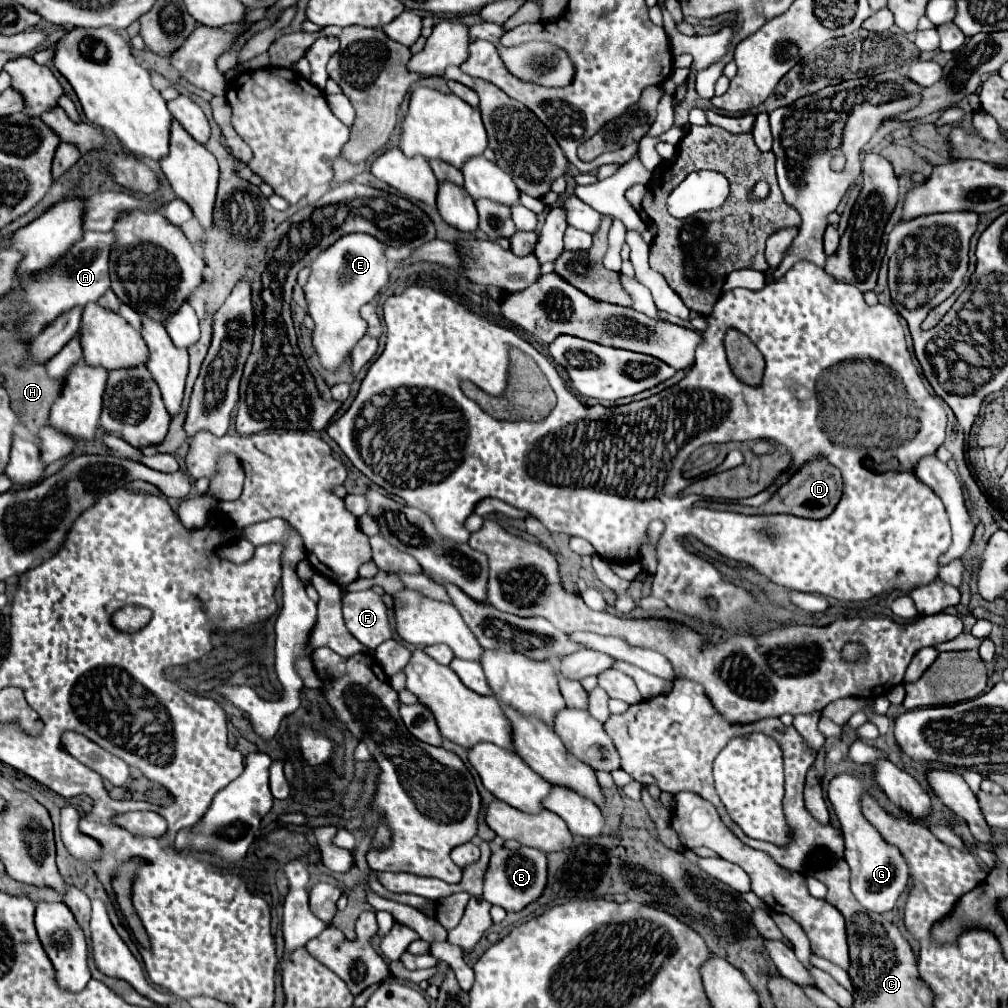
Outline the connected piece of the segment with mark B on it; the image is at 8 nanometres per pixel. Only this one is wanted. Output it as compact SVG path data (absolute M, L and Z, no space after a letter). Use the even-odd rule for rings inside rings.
M502 847L496 849L490 857L490 865L484 875L484 897L492 905L500 905L506 911L520 911L540 897L544 885L546 885L546 855L542 851L530 847L510 851Z

